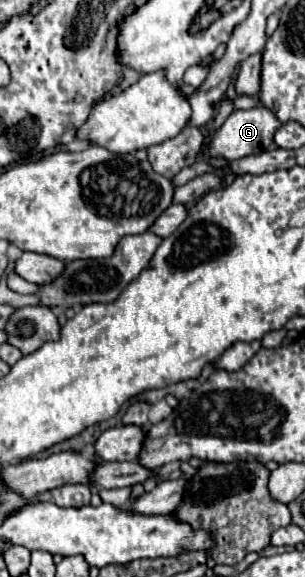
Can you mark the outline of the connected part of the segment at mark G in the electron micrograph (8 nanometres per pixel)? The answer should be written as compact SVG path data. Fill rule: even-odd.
M257 107L257 109L249 109L249 111L235 109L219 129L203 133L203 147L201 147L203 157L207 161L215 159L215 157L233 161L233 159L243 159L247 155L261 153L261 151L269 149L269 145L273 143L273 135L281 125L283 123L265 107Z

